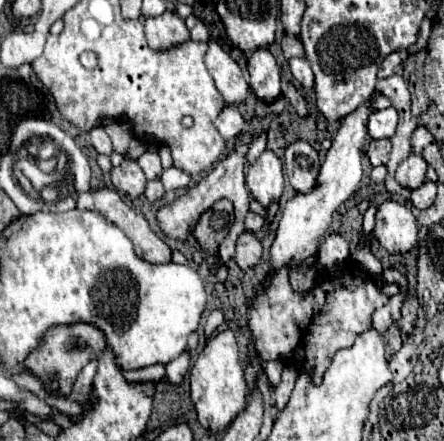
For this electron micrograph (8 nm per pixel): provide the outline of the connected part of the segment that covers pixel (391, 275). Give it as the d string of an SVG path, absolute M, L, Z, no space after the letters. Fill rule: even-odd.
M392 268L383 269L382 271L383 282L385 284L396 283L401 286L406 295L408 292L408 281L406 276L400 271Z

